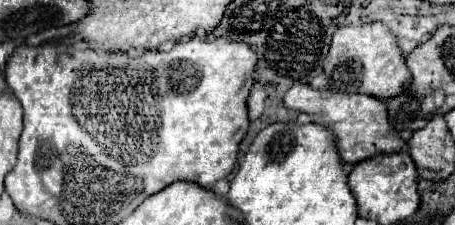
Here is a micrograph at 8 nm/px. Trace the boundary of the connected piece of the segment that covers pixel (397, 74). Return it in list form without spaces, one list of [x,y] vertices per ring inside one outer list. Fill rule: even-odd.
[[[382,22],[338,28],[324,60],[324,72],[330,78],[330,90],[370,94],[380,100],[398,96],[408,88],[408,84],[412,84],[412,74],[408,72],[398,40]]]

